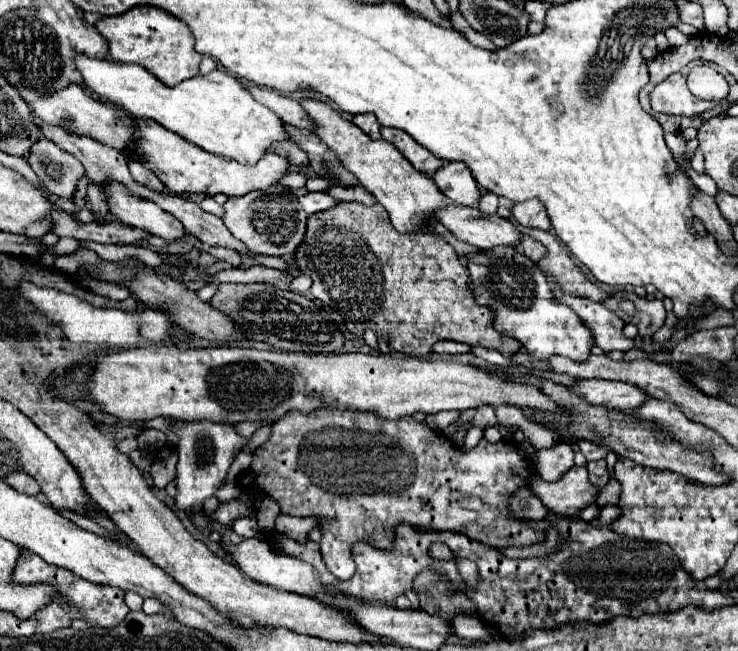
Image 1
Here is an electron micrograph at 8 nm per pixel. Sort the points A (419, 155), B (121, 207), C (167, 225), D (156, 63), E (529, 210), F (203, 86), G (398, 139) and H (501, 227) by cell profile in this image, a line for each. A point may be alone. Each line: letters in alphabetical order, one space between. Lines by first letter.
A G
B C
D
E
F
H

